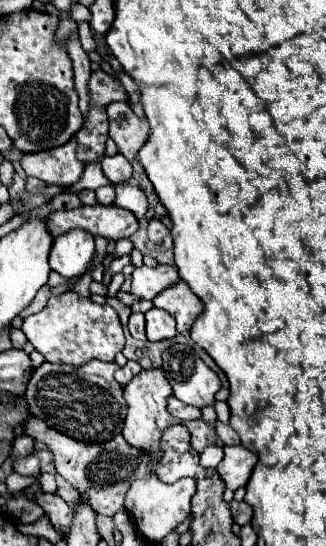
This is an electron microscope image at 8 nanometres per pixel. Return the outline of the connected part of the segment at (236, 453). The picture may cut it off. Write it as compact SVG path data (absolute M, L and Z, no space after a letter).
M225 446L225 456L217 466L217 474L221 476L227 488L237 490L247 484L255 462L257 462L255 452L243 446Z

